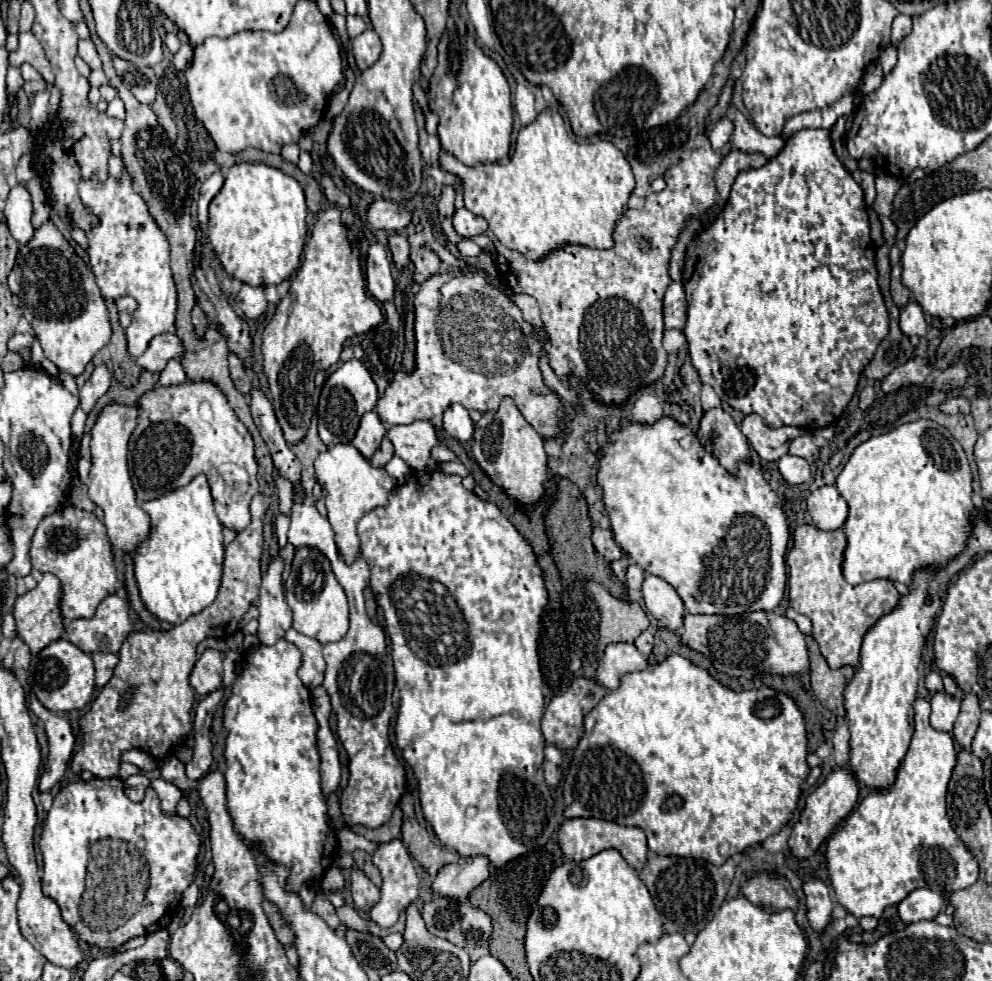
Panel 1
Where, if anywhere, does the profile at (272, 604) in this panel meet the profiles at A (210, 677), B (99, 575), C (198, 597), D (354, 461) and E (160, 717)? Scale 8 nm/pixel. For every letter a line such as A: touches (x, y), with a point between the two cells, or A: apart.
A: apart
B: apart
C: apart
D: apart
E: touches (259, 587)

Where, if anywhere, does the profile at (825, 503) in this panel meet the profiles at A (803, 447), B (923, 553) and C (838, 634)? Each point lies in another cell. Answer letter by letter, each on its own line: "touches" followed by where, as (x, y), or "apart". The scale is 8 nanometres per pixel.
A: apart
B: touches (846, 502)
C: touches (824, 529)

